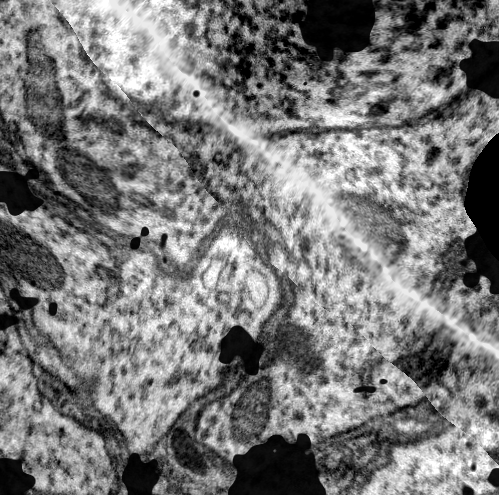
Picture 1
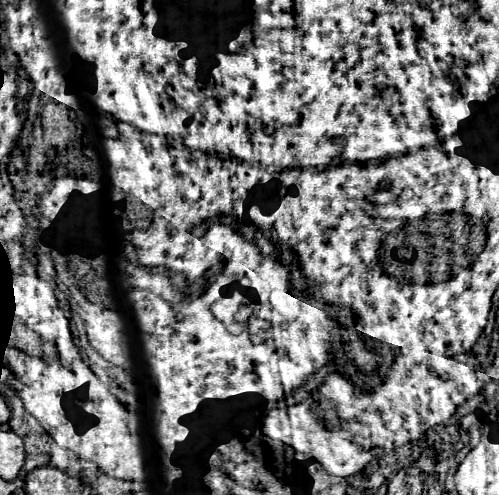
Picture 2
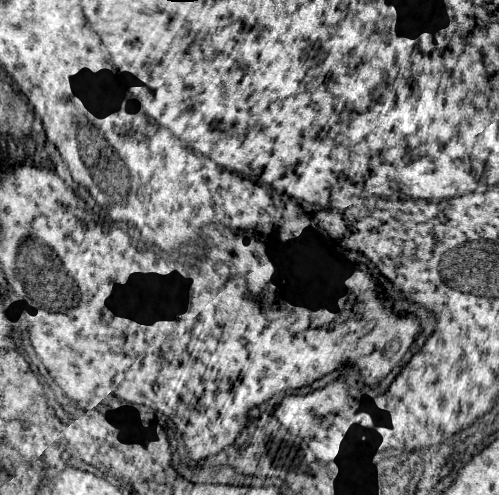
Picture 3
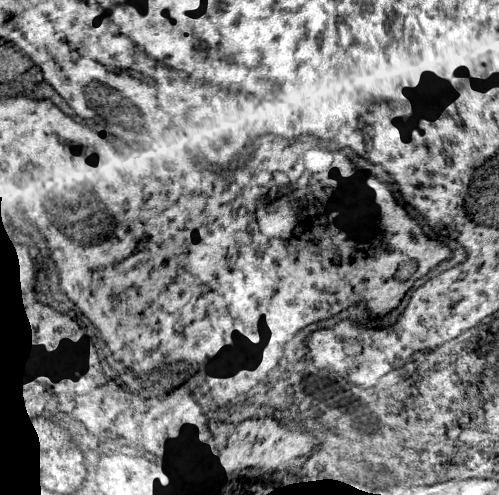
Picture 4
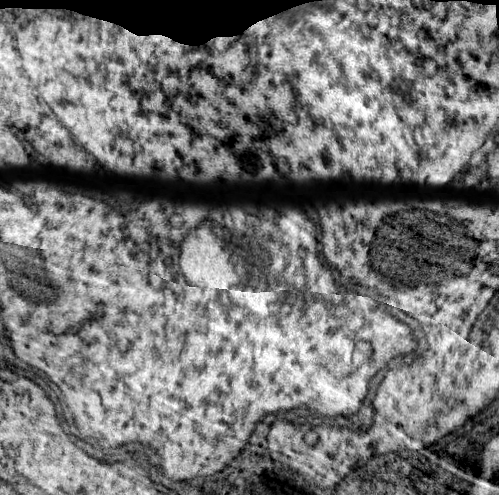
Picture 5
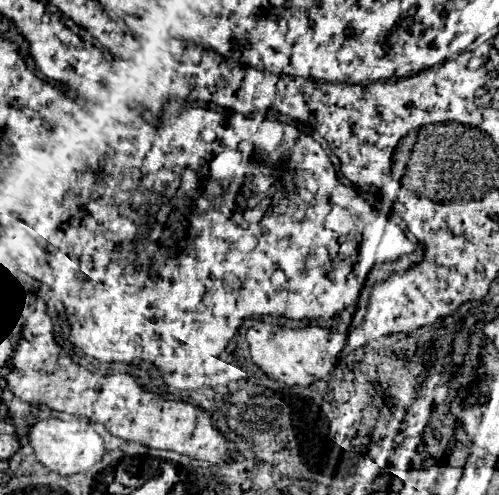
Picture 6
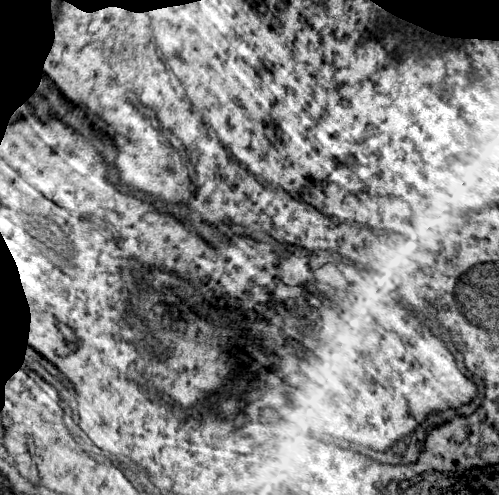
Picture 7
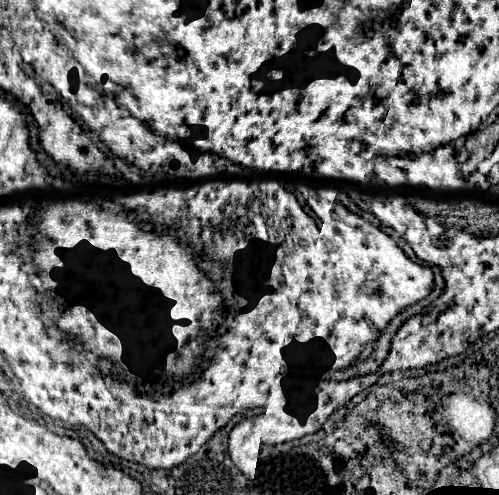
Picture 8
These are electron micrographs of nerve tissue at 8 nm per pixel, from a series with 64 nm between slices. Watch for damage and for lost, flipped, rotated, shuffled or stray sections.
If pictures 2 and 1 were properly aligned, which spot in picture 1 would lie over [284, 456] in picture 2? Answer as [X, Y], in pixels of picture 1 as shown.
[205, 461]

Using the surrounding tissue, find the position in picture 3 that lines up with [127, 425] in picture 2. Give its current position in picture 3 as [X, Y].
[57, 424]

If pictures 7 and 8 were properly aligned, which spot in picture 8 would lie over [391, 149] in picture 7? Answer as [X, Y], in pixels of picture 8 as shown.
[311, 97]

